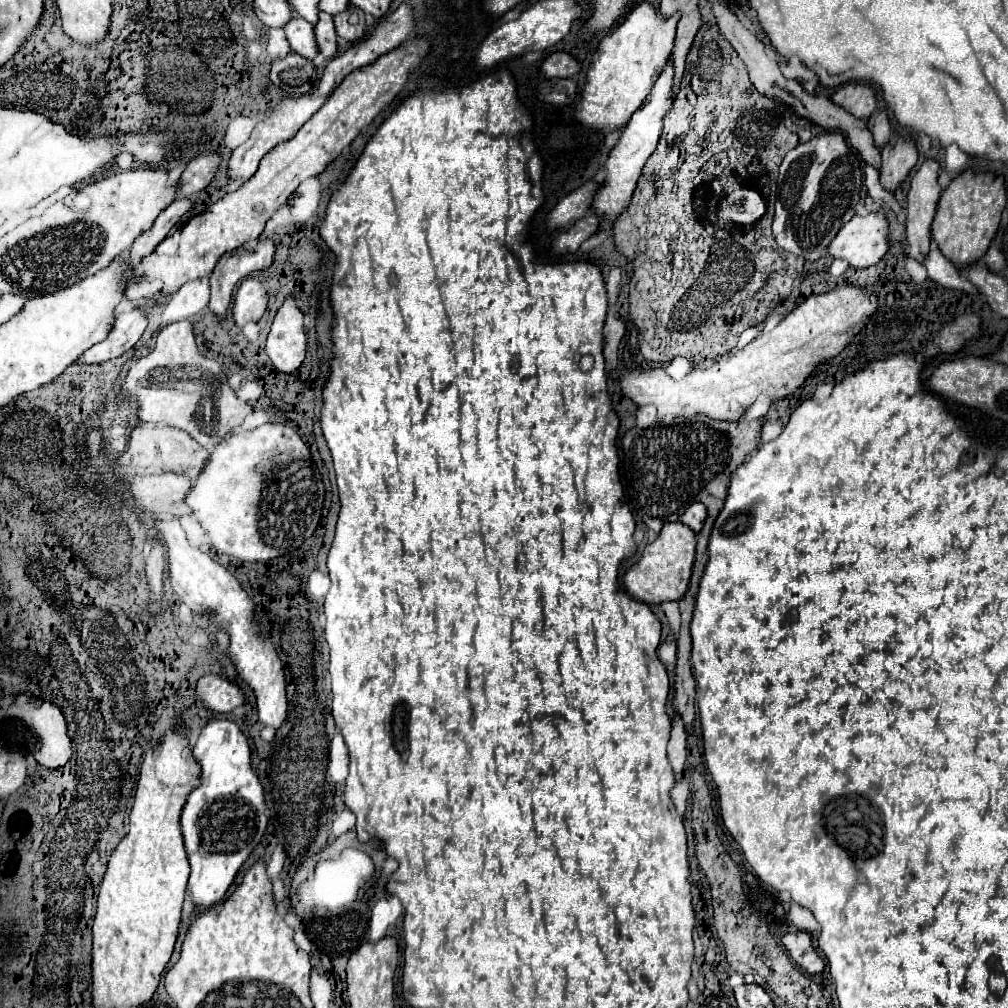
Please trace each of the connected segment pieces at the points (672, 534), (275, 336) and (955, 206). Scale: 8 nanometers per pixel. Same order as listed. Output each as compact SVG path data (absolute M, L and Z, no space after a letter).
M693 503L681 515L681 521L685 525L683 523L665 523L661 533L657 535L657 539L645 545L643 555L639 555L639 559L623 573L623 585L633 599L653 605L653 603L663 603L663 601L679 601L685 595L689 577L691 577L691 567L695 561L695 533L701 531L705 517L707 517L705 505Z
M287 297L275 315L271 331L267 335L267 355L275 369L293 373L305 359L307 331L303 325L303 311L295 305L295 297Z
M973 169L963 171L949 183L939 199L937 215L931 225L933 245L937 245L943 257L953 265L971 265L981 261L999 227L1005 203L1007 197L1003 177L995 177L993 173L975 173Z

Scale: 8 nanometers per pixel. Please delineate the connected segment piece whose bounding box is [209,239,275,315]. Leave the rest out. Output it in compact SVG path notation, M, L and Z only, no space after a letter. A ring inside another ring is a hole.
M259 239L253 247L239 247L225 253L211 275L211 299L209 309L215 315L229 313L229 301L233 287L245 277L251 277L271 265L275 257L275 243L271 239Z

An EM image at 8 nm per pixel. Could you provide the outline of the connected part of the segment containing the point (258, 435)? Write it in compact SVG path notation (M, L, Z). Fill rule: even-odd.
M275 423L219 441L185 495L193 517L209 529L211 545L239 561L269 561L299 549L319 525L323 499L325 487L307 445L295 429ZM269 475L271 493L263 491Z

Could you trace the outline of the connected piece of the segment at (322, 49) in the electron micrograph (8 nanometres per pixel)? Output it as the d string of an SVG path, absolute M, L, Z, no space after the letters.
M329 13L319 15L319 23L315 25L315 37L317 37L319 53L325 59L333 59L337 55L337 33L333 25L333 17Z

